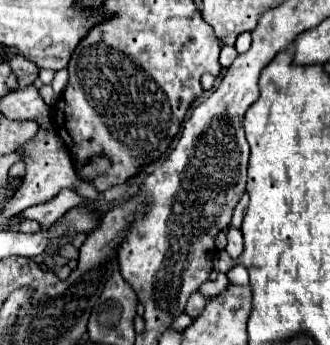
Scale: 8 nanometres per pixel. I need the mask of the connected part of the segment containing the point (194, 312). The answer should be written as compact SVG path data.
M195 291L195 293L189 297L187 305L185 305L185 313L187 313L191 319L195 319L195 317L205 309L205 305L207 305L209 299L213 299L213 297L205 297L201 291Z

